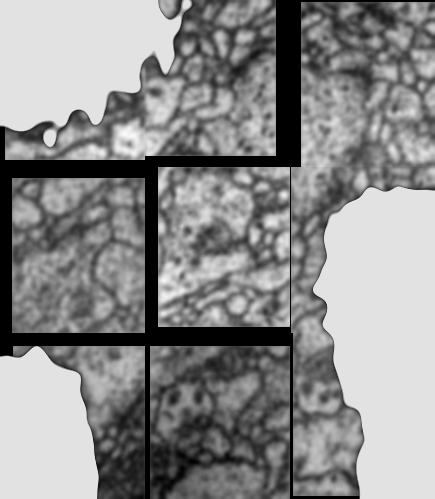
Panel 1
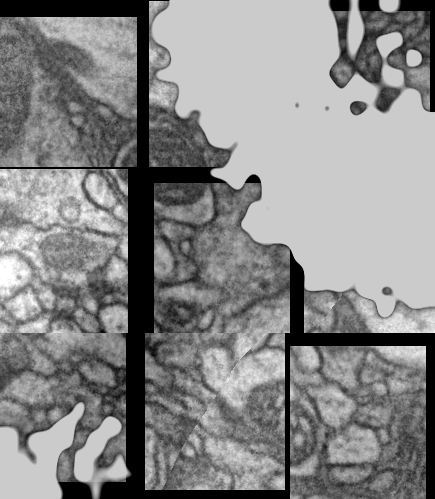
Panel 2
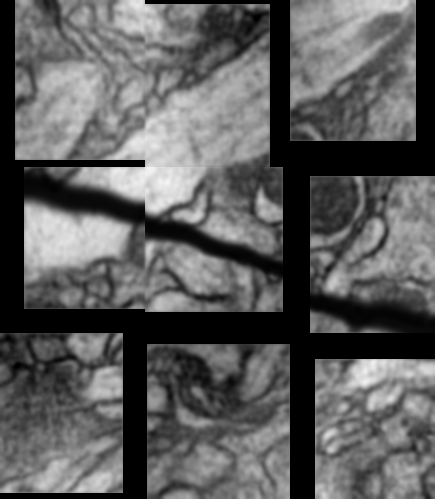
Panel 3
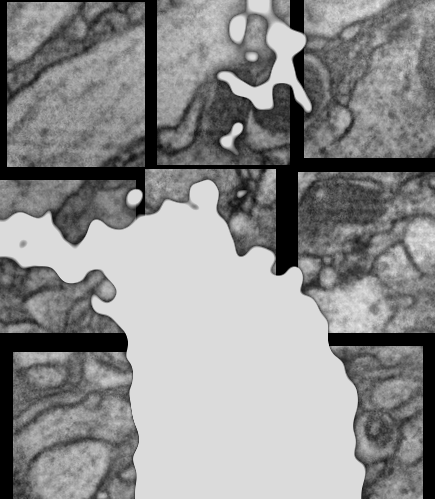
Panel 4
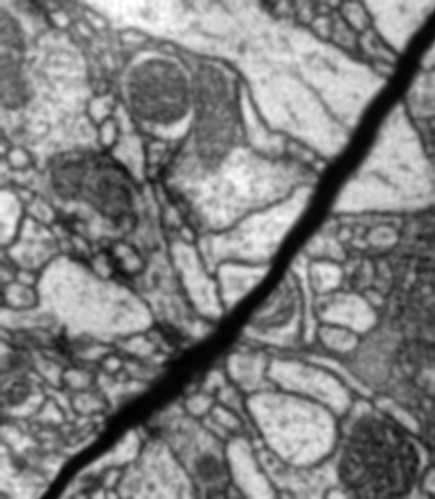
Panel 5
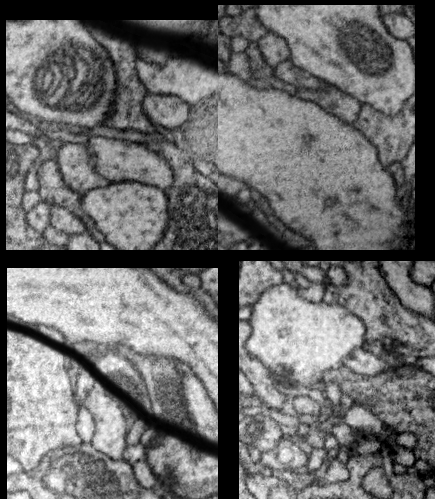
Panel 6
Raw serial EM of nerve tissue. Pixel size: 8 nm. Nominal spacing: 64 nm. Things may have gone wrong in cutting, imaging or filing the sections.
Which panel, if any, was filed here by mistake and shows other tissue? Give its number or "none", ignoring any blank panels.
1

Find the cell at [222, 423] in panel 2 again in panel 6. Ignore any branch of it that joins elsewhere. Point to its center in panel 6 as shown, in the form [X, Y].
[395, 266]

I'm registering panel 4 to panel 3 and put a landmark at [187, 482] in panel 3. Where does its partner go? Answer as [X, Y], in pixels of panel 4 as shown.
[93, 435]

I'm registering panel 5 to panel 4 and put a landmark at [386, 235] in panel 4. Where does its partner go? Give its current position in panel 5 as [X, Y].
[42, 209]

